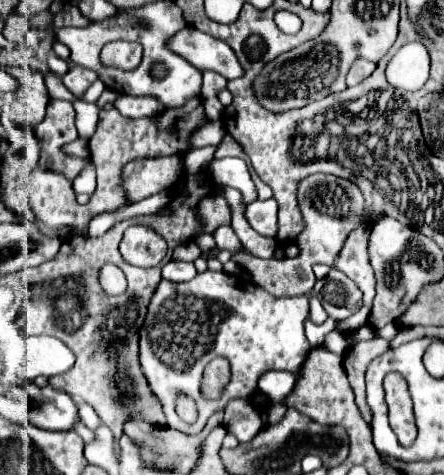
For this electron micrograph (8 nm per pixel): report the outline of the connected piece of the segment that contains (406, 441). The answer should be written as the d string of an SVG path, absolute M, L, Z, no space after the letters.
M393 372L393 374L385 376L383 387L389 409L390 425L399 438L399 442L403 446L409 446L417 438L417 426L407 382L401 374Z

